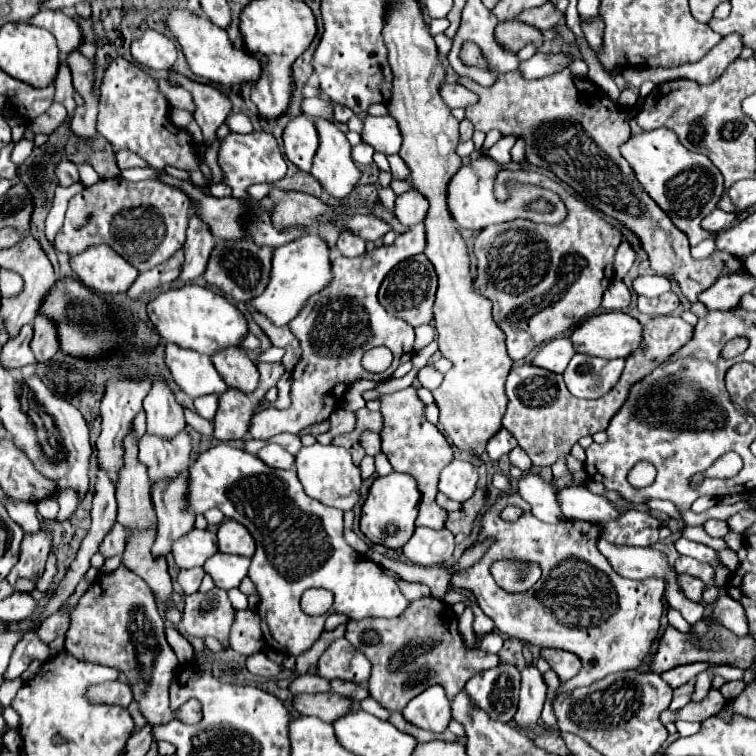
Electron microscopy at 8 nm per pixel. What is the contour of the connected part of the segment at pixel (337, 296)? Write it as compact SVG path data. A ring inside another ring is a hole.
M417 224L405 234L399 234L391 246L381 246L359 258L343 258L337 252L331 254L331 276L333 280L317 294L313 294L301 312L289 322L289 330L299 338L303 354L297 362L291 380L291 406L285 410L265 408L255 412L249 428L249 436L269 440L281 432L297 434L303 428L323 422L337 410L345 390L359 380L385 380L401 362L403 354L413 354L413 328L395 316L389 316L377 300L377 290L387 272L425 248L425 228ZM375 346L387 346L393 352L391 370L373 374L361 366L361 358Z

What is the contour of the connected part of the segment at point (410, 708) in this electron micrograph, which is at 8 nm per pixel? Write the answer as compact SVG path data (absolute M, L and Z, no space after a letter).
M433 686L427 688L421 696L413 698L405 706L403 716L417 728L443 732L451 720L451 704L445 698L445 690L441 686Z

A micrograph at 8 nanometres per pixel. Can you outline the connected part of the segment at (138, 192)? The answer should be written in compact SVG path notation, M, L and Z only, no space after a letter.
M121 176L99 180L83 188L69 200L65 224L57 232L53 246L67 254L83 252L93 244L109 244L139 272L145 272L183 248L189 222L189 196L171 184L157 178L143 182L129 182Z

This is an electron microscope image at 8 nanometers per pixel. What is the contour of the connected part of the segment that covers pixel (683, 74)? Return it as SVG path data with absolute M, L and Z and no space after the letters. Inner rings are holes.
M725 36L711 52L707 52L697 64L681 64L675 68L625 68L623 78L631 86L641 86L645 80L655 84L669 82L669 80L693 80L697 84L711 84L717 80L725 68L737 60L739 52L743 50L739 36Z

